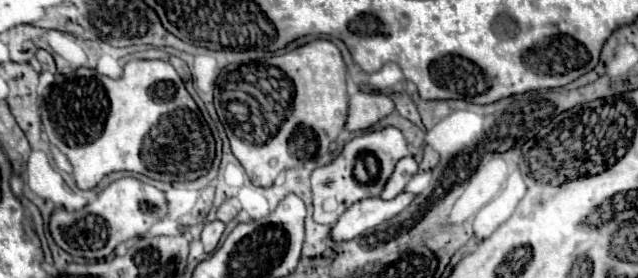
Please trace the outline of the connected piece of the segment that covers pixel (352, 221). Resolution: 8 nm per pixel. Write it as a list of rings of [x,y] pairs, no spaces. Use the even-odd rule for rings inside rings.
[[[401,193],[391,201],[383,201],[379,197],[357,201],[355,205],[351,205],[351,209],[347,209],[337,219],[337,223],[329,231],[329,237],[333,241],[349,241],[349,239],[357,237],[359,233],[363,233],[365,229],[371,229],[371,227],[395,217],[399,211],[403,211],[411,203],[411,199],[413,199],[411,195]]]

